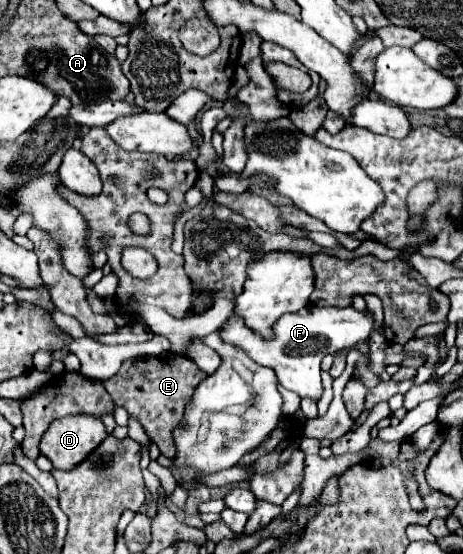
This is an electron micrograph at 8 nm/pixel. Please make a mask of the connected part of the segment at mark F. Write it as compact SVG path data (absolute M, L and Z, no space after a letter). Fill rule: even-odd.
M307 305L297 313L281 315L273 325L273 337L265 339L259 333L247 329L245 321L235 313L219 327L221 341L243 349L255 363L269 367L277 373L277 381L299 397L319 399L323 393L321 387L321 359L339 349L351 349L359 339L367 339L373 329L373 315L359 313L355 307L317 307Z

